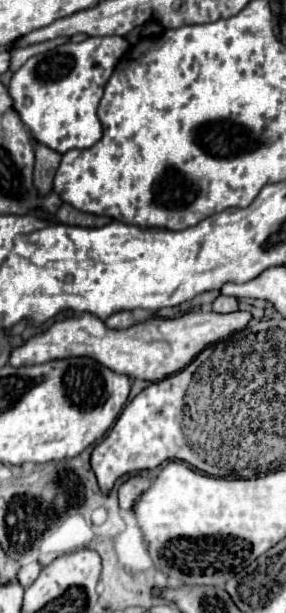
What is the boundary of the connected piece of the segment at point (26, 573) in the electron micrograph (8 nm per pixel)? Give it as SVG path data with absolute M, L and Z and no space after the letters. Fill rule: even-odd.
M30 561L30 563L26 563L24 567L20 567L20 571L18 571L18 583L26 589L26 587L30 587L32 583L34 583L34 579L38 577L38 573L40 573L40 563L38 561Z

